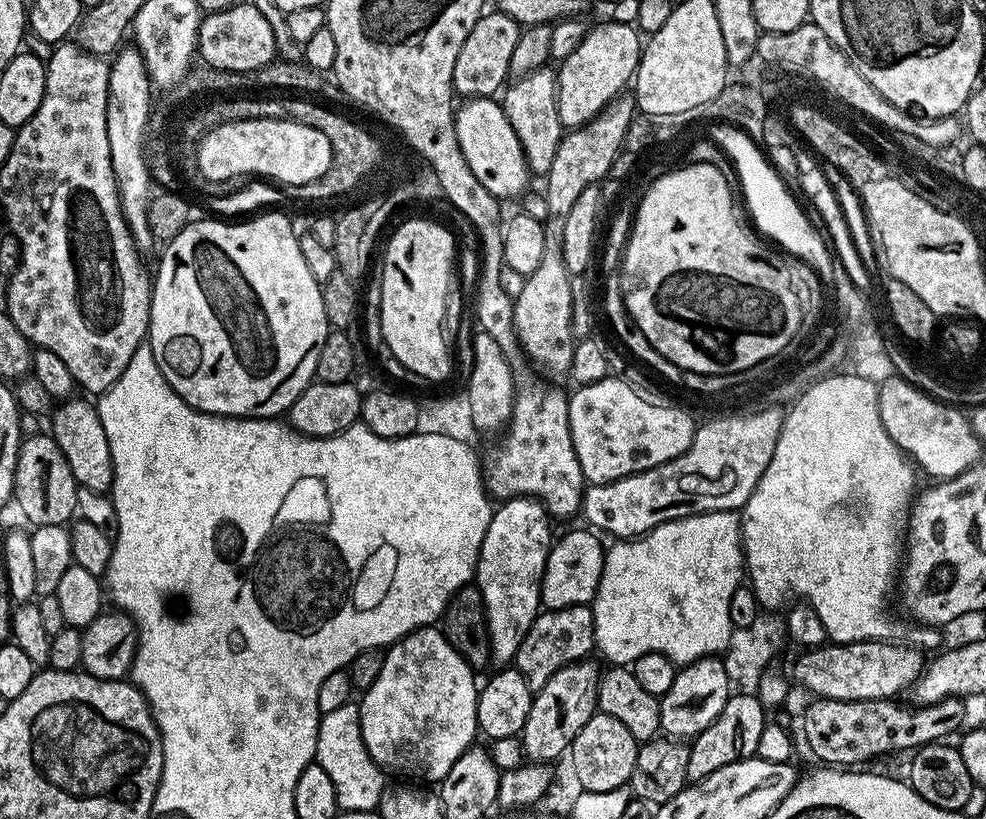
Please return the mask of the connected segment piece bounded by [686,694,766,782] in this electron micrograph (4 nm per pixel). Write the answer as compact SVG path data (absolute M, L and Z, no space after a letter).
M729 695L726 706L722 706L722 714L706 726L706 730L699 732L691 741L689 747L689 762L686 774L689 781L695 782L714 774L714 770L722 770L722 766L730 766L730 762L746 760L756 755L758 737L766 723L766 709L760 705L755 695Z

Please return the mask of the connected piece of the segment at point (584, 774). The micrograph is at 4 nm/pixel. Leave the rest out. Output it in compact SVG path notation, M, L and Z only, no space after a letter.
M598 710L590 722L578 730L570 749L572 772L580 783L579 787L586 792L605 792L625 787L635 770L635 759L638 758L640 747L634 734L630 734L630 730L626 730L618 718L610 718L610 714Z

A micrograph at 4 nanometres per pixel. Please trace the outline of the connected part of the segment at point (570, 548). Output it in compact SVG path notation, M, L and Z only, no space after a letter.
M587 531L568 532L561 540L559 537L548 549L548 561L540 583L540 603L545 609L565 608L579 604L591 605L596 599L596 591L604 569L606 548L605 545L600 545L601 537L595 531Z

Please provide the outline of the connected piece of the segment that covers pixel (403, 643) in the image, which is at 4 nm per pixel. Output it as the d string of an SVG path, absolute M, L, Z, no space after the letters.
M436 626L417 628L415 632L397 640L384 652L382 674L378 674L378 682L370 686L364 693L364 700L359 701L360 725L362 738L366 742L366 750L374 758L374 762L389 773L401 772L409 776L412 782L439 782L446 774L450 774L450 766L458 762L458 758L466 749L473 747L476 726L476 697L478 695L477 673L450 646L443 631Z

